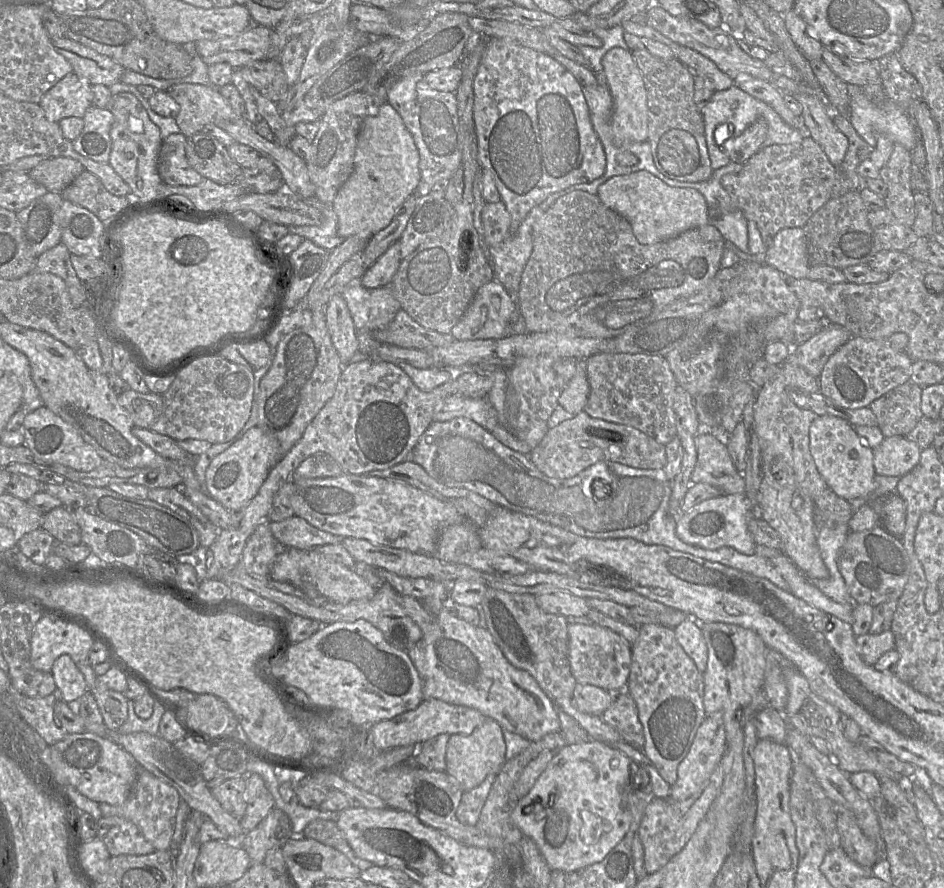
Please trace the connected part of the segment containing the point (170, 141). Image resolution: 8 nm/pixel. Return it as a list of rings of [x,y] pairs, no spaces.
[[[180,132],[163,140],[158,158],[158,173],[163,183],[171,186],[195,186],[204,179],[187,161],[186,141],[187,137]]]

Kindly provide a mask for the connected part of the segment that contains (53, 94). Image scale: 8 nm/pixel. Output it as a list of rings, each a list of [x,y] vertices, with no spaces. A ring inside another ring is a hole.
[[[69,73],[50,88],[39,105],[50,122],[59,122],[67,117],[83,118],[92,106],[92,85],[84,78]]]

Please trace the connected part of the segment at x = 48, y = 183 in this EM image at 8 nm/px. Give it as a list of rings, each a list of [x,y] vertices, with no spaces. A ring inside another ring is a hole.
[[[52,157],[39,163],[28,174],[48,192],[61,194],[84,170],[83,165],[75,159]]]

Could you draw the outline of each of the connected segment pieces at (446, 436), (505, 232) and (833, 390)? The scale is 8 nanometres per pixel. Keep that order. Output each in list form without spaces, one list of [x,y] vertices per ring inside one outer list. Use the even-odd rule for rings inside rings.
[[[458,417],[444,422],[432,422],[422,434],[409,458],[422,466],[439,483],[447,487],[465,488],[496,505],[533,516],[541,521],[561,527],[579,536],[597,539],[633,538],[647,545],[663,545],[711,562],[735,568],[771,581],[790,592],[781,574],[767,559],[758,555],[745,555],[731,547],[708,550],[690,545],[676,535],[677,519],[669,511],[671,482],[663,469],[638,469],[617,462],[597,462],[569,479],[551,478],[543,474],[529,459],[529,455],[514,451],[497,440],[493,434],[475,421]],[[613,480],[613,487],[600,481]]]
[[[504,202],[485,203],[481,213],[483,242],[493,247],[503,242],[511,234],[511,215]]]
[[[894,333],[886,340],[850,338],[825,362],[818,377],[819,392],[842,408],[869,407],[874,400],[910,380],[913,361],[904,351],[907,343],[905,333]]]

